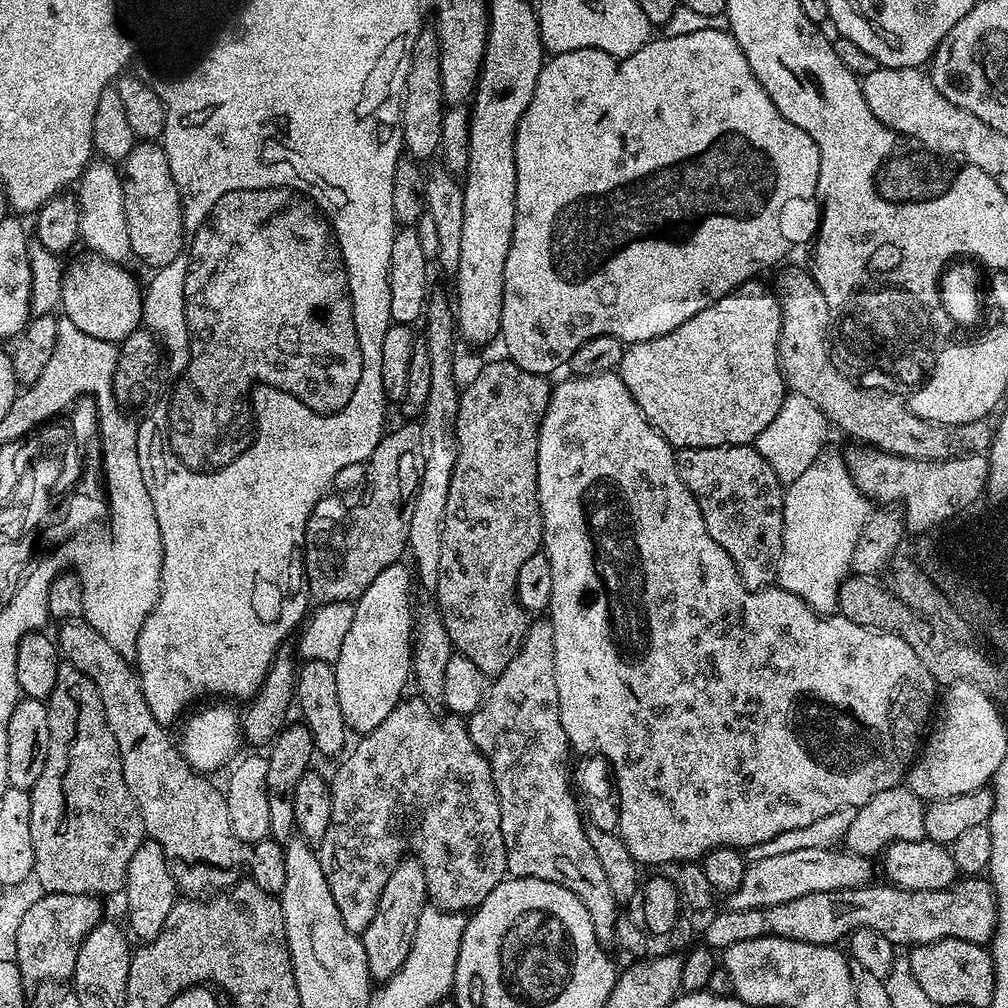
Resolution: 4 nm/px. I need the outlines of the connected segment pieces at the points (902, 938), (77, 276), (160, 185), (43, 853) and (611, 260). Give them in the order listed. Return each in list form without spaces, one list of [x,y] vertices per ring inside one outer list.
[[[964,878],[951,888],[933,892],[883,883],[873,882],[863,888],[843,888],[840,892],[802,894],[802,898],[754,910],[728,908],[709,922],[703,941],[713,950],[723,950],[734,946],[734,942],[763,936],[832,946],[860,928],[878,930],[878,934],[897,946],[934,944],[938,940],[965,940],[984,946],[991,941],[996,927],[996,906],[992,886],[987,879]]]
[[[95,254],[83,255],[64,268],[60,295],[63,319],[74,322],[82,334],[119,345],[120,341],[141,327],[144,300],[140,297],[140,284],[124,269],[123,263]]]
[[[140,140],[122,162],[124,201],[126,202],[126,230],[130,230],[130,246],[135,259],[153,264],[156,270],[165,268],[178,258],[184,247],[184,207],[180,201],[180,188],[170,172],[163,143]]]
[[[61,663],[58,670],[58,682],[54,682],[54,690],[48,695],[46,703],[48,706],[48,717],[50,718],[50,746],[46,754],[46,766],[42,766],[42,774],[38,777],[38,782],[30,789],[32,793],[32,801],[30,802],[30,838],[34,838],[34,866],[32,867],[34,880],[37,880],[44,887],[43,891],[45,893],[86,894],[87,896],[99,894],[101,897],[107,898],[111,892],[119,893],[123,889],[130,858],[134,856],[134,850],[138,850],[138,846],[146,838],[144,819],[140,817],[138,806],[126,786],[126,778],[122,774],[118,742],[114,742],[114,734],[106,722],[106,710],[102,710],[102,698],[94,686],[94,682],[90,682],[90,678],[86,678],[86,674],[82,674],[82,670],[78,670],[73,664]]]
[[[698,30],[694,34],[678,34],[677,36],[664,34],[661,36],[661,40],[649,39],[648,43],[642,46],[642,50],[638,50],[629,56],[611,56],[602,50],[583,48],[582,50],[557,52],[551,58],[545,59],[544,68],[538,74],[538,86],[534,86],[534,98],[530,98],[530,106],[526,106],[526,110],[518,122],[518,130],[514,138],[516,213],[514,214],[514,234],[510,242],[510,254],[506,254],[500,336],[502,341],[504,340],[505,350],[508,351],[505,352],[507,359],[511,360],[513,364],[522,366],[522,370],[530,370],[539,376],[548,376],[552,374],[555,368],[560,368],[563,364],[565,367],[571,361],[574,350],[578,350],[578,346],[582,346],[587,340],[595,336],[613,336],[623,340],[625,345],[630,345],[650,338],[658,338],[662,334],[670,334],[670,330],[682,326],[682,322],[686,322],[686,318],[694,318],[694,314],[698,314],[698,310],[706,310],[706,306],[718,302],[723,296],[745,284],[747,280],[757,279],[761,275],[759,272],[774,267],[787,252],[794,251],[799,244],[804,244],[807,240],[809,243],[820,231],[822,205],[816,194],[818,174],[820,173],[818,146],[814,142],[814,138],[810,138],[810,134],[806,134],[806,130],[802,130],[798,126],[794,126],[794,122],[782,118],[778,106],[774,106],[774,102],[770,98],[770,94],[766,94],[762,82],[758,82],[754,70],[750,70],[750,62],[746,62],[746,54],[742,54],[742,46],[738,46],[738,42],[732,36],[731,31]]]

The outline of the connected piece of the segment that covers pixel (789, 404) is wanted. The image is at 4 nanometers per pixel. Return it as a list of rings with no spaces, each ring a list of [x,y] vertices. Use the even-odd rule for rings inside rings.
[[[789,391],[782,402],[782,410],[770,421],[770,426],[758,434],[754,446],[766,462],[770,462],[770,470],[780,480],[780,483],[787,486],[799,478],[805,470],[810,470],[814,462],[819,458],[820,453],[825,451],[828,440],[830,425],[822,410],[810,402],[810,398],[802,398],[802,394]]]

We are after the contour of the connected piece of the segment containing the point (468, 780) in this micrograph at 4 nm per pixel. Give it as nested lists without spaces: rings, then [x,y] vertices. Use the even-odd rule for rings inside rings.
[[[423,698],[408,699],[401,699],[394,710],[386,714],[386,722],[357,739],[360,741],[357,742],[356,749],[352,753],[349,751],[339,761],[340,769],[337,770],[336,777],[333,775],[330,780],[330,830],[326,830],[326,838],[319,842],[318,855],[322,874],[326,874],[326,886],[330,886],[330,894],[334,894],[338,914],[342,914],[346,930],[357,934],[363,934],[366,926],[370,926],[368,910],[373,910],[374,898],[380,897],[376,890],[368,890],[368,880],[382,882],[382,860],[390,858],[390,850],[398,846],[392,844],[394,838],[386,838],[388,832],[392,832],[392,826],[424,826],[422,832],[416,834],[416,849],[411,855],[419,860],[426,874],[428,898],[437,908],[461,914],[474,910],[483,902],[486,894],[490,894],[490,890],[494,890],[494,886],[501,884],[508,876],[500,799],[488,759],[480,753],[478,746],[474,746],[468,725],[461,717],[455,714],[435,716],[432,713],[433,705],[429,701]],[[354,790],[358,792],[358,798],[352,798]],[[352,802],[358,802],[360,810],[356,810],[356,818],[350,822],[346,818],[346,812],[350,806],[354,808]]]

